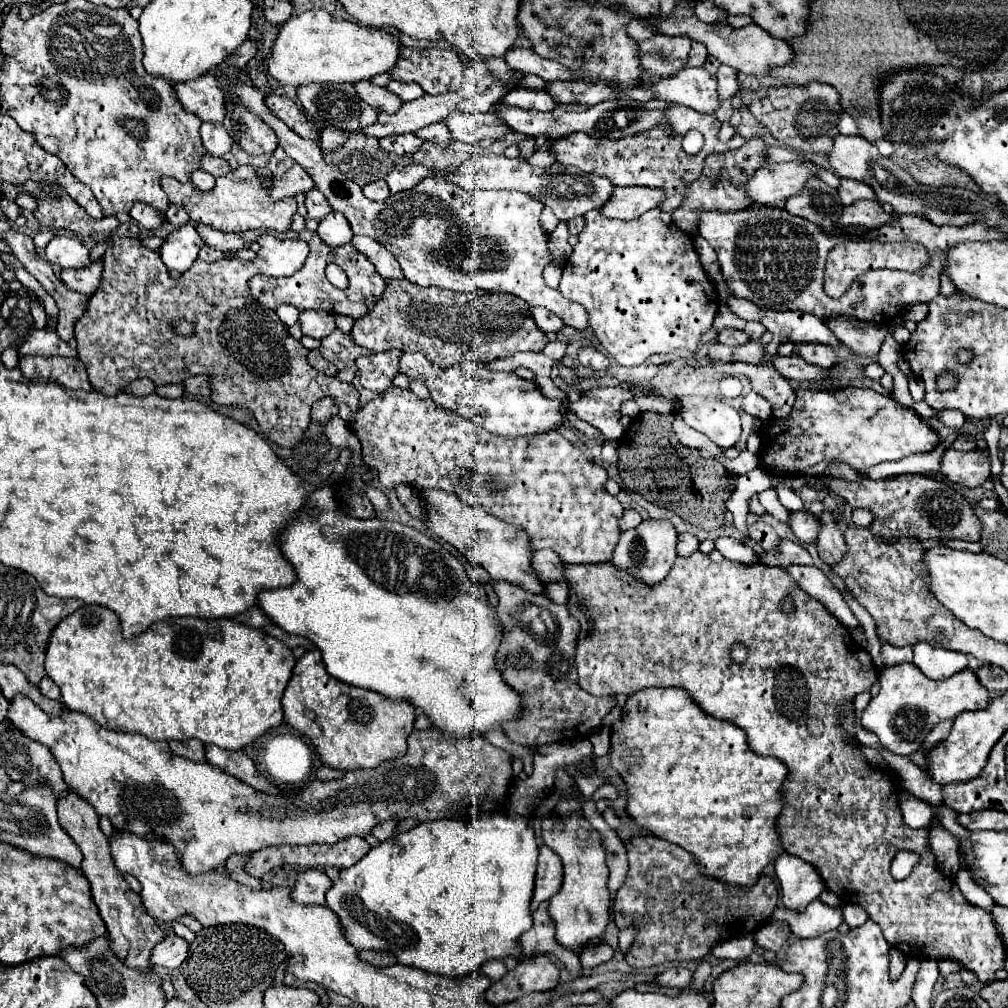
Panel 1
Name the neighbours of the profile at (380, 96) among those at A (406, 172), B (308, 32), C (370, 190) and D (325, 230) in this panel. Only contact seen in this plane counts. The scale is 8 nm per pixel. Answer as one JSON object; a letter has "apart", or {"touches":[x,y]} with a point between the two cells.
{"A":"apart","B":{"touches":[362,80]},"C":"apart","D":"apart"}

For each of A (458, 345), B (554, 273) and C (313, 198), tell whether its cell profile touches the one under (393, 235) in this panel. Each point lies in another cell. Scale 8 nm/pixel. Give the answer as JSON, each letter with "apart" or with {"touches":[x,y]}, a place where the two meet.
{"A":{"touches":[468,293]},"B":{"touches":[544,279]},"C":{"touches":[324,197]}}

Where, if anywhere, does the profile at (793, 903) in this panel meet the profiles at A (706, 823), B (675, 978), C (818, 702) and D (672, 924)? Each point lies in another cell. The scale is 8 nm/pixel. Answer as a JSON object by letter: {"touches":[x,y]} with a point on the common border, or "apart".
{"A":{"touches":[778,855]},"B":"apart","C":{"touches":[809,863]},"D":{"touches":[779,892]}}

